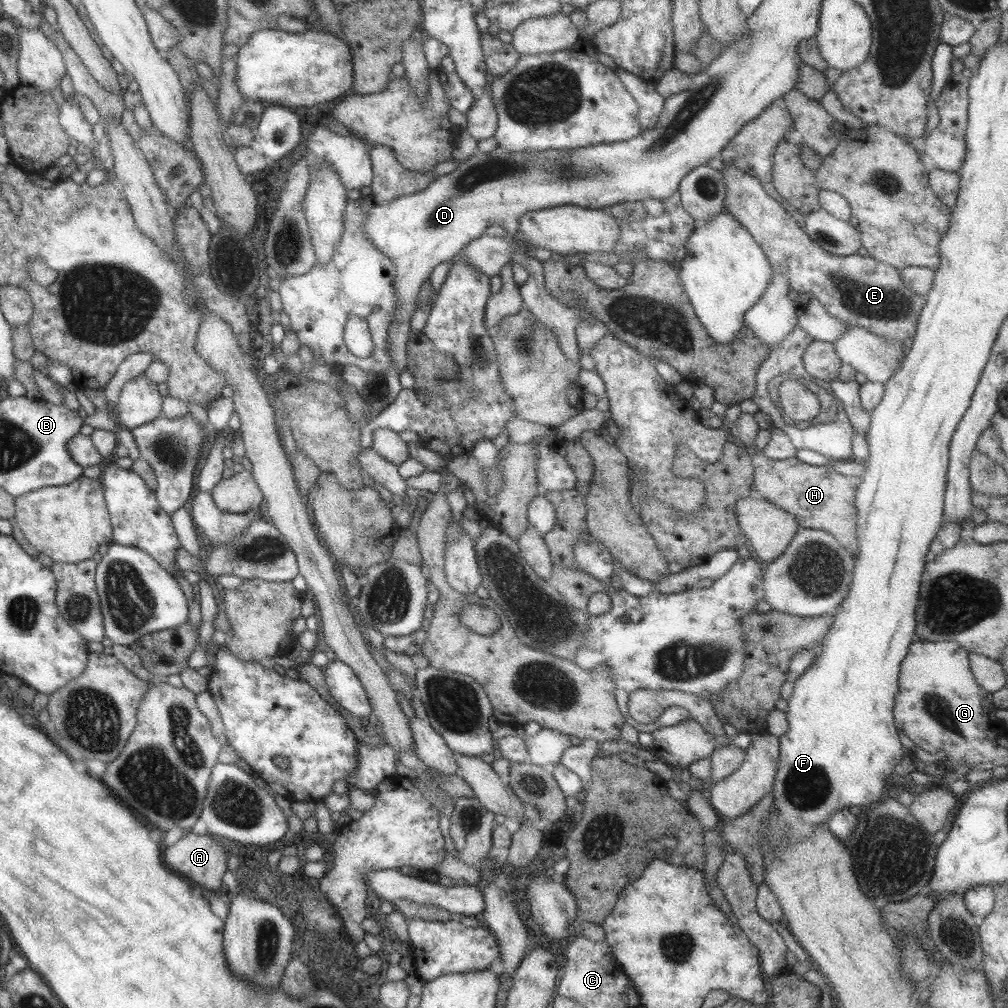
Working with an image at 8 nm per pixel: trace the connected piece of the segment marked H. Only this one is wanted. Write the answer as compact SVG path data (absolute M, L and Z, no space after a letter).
M752 450L751 456L755 470L755 495L793 515L800 527L828 532L847 552L857 556L855 491L862 482L861 477L842 476L827 465L808 465L794 456L785 460L771 460L761 450Z

